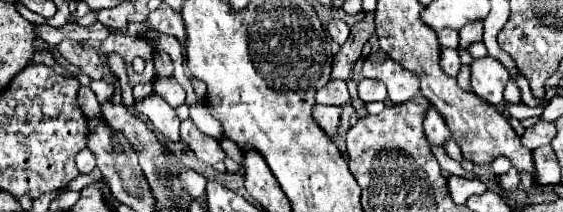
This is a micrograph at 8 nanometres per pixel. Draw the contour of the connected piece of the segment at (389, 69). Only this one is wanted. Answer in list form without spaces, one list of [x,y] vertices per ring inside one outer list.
[[[382,50],[372,52],[368,58],[364,58],[362,74],[366,78],[384,82],[392,104],[402,104],[404,100],[410,100],[412,96],[416,96],[416,92],[420,92],[420,80],[416,80],[416,76],[412,76],[412,72],[408,72],[404,66],[396,64]]]

